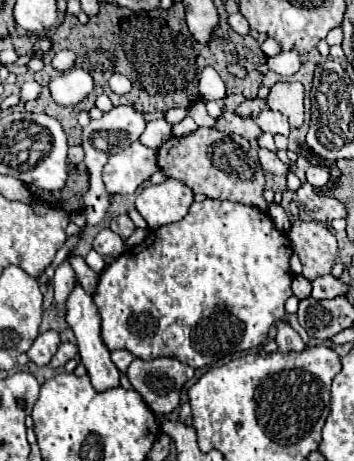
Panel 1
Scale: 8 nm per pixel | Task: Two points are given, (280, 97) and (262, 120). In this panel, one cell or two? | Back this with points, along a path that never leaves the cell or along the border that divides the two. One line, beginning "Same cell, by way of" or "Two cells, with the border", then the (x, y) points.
Two cells, with the border (267, 107), (271, 108), (273, 111), (286, 115), (288, 117), (291, 129)

